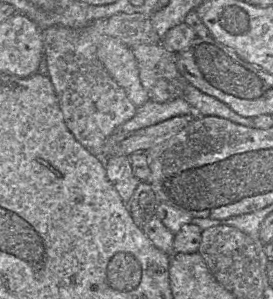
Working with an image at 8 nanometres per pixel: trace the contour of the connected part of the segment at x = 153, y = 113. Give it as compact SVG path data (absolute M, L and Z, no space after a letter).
M178 98L166 103L148 101L137 109L136 115L129 121L118 126L115 134L124 134L147 128L173 117L194 113L190 104L184 98Z

